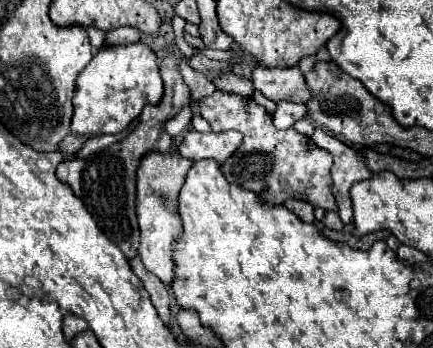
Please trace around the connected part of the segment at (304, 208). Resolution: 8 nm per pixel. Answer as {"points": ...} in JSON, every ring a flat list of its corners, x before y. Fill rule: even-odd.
{"points":[[291,199,291,201,287,201,287,207,289,207,291,211,295,211,295,215,297,215,301,221,305,221,305,223,313,223,313,207,311,207,309,203]]}

